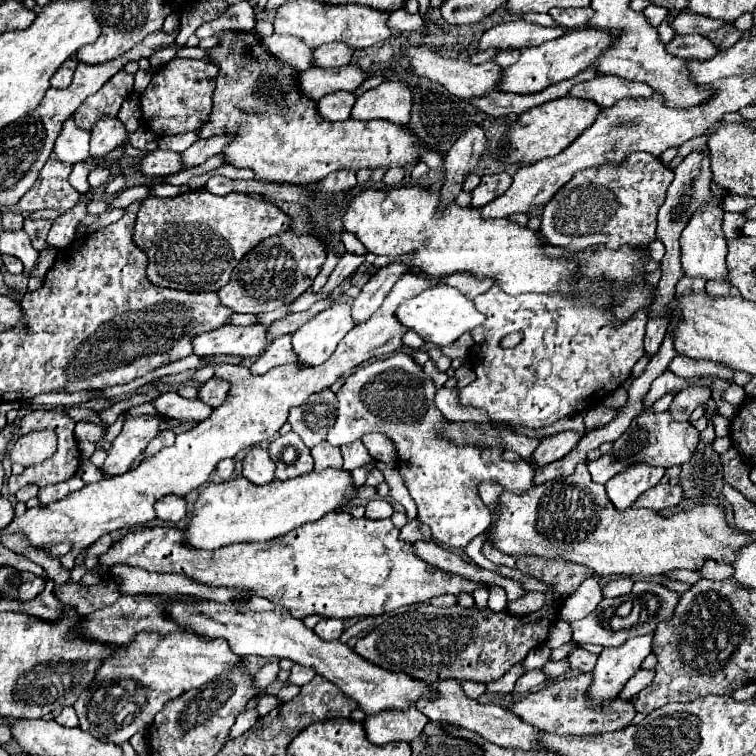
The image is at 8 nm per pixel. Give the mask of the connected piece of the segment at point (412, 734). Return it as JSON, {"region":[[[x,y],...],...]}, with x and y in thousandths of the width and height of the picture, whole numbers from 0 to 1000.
{"region":[[[545,937],[537,944],[500,944],[500,950],[484,950],[481,963],[492,984],[508,987],[516,981],[545,981],[566,958],[563,944]]]}

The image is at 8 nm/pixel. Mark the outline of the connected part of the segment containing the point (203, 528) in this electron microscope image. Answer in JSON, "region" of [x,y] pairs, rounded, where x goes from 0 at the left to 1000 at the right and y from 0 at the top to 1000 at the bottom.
{"region":[[[455,619],[413,622],[394,632],[360,635],[349,643],[339,643],[323,630],[294,640],[278,640],[265,651],[257,667],[243,717],[267,728],[283,728],[312,717],[352,717],[394,696],[423,688],[429,680],[447,675],[455,661],[471,656],[474,646],[466,638],[466,627]]]}

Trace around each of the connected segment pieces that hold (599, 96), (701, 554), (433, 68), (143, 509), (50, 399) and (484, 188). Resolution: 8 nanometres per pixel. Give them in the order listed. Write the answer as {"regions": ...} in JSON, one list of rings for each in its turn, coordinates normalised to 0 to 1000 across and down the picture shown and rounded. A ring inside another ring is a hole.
{"regions":[[[[796,101],[786,103],[780,108],[770,108],[754,119],[754,127],[775,130],[788,135],[796,143],[807,143],[817,132],[825,130],[860,130],[865,124],[865,116],[860,116],[852,108],[831,108],[817,101]]],[[[775,608],[767,611],[762,616],[762,622],[749,632],[735,632],[730,638],[709,640],[696,653],[667,651],[661,664],[664,664],[661,683],[659,683],[659,677],[653,677],[651,693],[643,701],[646,714],[651,714],[656,725],[661,725],[667,733],[675,733],[680,738],[693,738],[693,735],[712,735],[712,738],[722,738],[722,741],[743,738],[743,741],[751,741],[759,746],[772,746],[772,749],[783,751],[791,762],[807,762],[807,759],[815,759],[815,762],[870,762],[870,759],[881,759],[892,751],[921,754],[937,738],[942,738],[947,743],[966,746],[971,741],[971,728],[995,717],[995,709],[989,704],[963,696],[958,672],[947,669],[947,667],[926,667],[913,675],[894,677],[889,683],[876,683],[873,677],[865,677],[857,672],[847,672],[847,675],[831,672],[831,675],[820,677],[802,656],[799,643],[788,640],[780,632]]],[[[542,61],[542,63],[534,63],[534,71],[542,79],[548,98],[556,98],[561,103],[569,103],[569,106],[585,111],[595,124],[601,124],[611,132],[638,130],[646,122],[659,119],[661,106],[664,106],[664,90],[656,82],[640,82],[640,85],[627,87],[619,79],[590,79],[590,77],[579,74],[574,66],[569,66],[566,61]]],[[[537,360],[521,376],[519,386],[511,392],[511,397],[500,407],[500,413],[495,413],[484,426],[468,431],[450,450],[442,468],[421,484],[394,484],[394,479],[389,479],[389,481],[378,481],[378,484],[365,484],[365,487],[354,489],[352,495],[339,497],[320,481],[278,481],[270,471],[251,468],[225,484],[214,484],[214,489],[209,489],[198,497],[180,500],[177,505],[169,505],[169,508],[161,508],[153,513],[140,513],[135,519],[138,526],[177,521],[183,513],[188,513],[190,508],[196,508],[201,503],[209,503],[212,497],[235,495],[235,492],[243,492],[243,489],[251,489],[259,484],[278,484],[278,487],[283,487],[286,497],[294,497],[307,508],[299,532],[294,537],[288,537],[272,556],[262,558],[257,566],[238,571],[233,577],[230,590],[212,595],[204,606],[188,611],[180,622],[172,622],[159,630],[138,632],[130,640],[114,640],[103,651],[95,651],[85,661],[77,661],[66,669],[48,669],[48,672],[34,675],[29,683],[19,685],[19,690],[13,693],[11,701],[29,704],[34,709],[37,720],[48,722],[48,725],[69,722],[77,717],[93,717],[95,728],[87,735],[82,735],[79,743],[85,751],[95,754],[98,738],[106,733],[106,728],[116,725],[135,706],[143,706],[153,698],[177,698],[183,693],[204,688],[206,685],[204,667],[209,659],[214,659],[220,653],[246,656],[249,651],[265,646],[275,635],[278,624],[286,619],[286,614],[291,608],[310,606],[325,590],[357,585],[365,577],[365,571],[370,569],[370,563],[378,558],[381,540],[399,534],[415,519],[437,513],[447,500],[452,500],[458,492],[476,484],[479,479],[526,466],[534,458],[532,444],[540,439],[540,434],[532,431],[529,423],[524,421],[526,405],[532,399],[553,392],[563,381],[579,378],[579,376],[587,376],[587,368],[574,370],[574,368],[566,368],[556,360]]],[[[119,516],[119,519],[101,519],[101,520],[86,520],[86,519],[67,519],[57,520],[40,528],[44,537],[61,534],[70,537],[98,537],[98,534],[108,534],[108,532],[116,532],[122,526],[130,526],[132,516]]],[[[667,228],[664,230],[638,233],[635,246],[627,249],[627,254],[624,254],[624,272],[627,275],[638,275],[646,267],[651,267],[653,262],[664,259],[675,249],[675,241],[677,241],[677,233],[667,230]]]]}

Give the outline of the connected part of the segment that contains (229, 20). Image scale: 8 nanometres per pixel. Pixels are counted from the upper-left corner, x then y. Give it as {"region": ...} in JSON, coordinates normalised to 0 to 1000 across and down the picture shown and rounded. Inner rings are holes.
{"region":[[[315,3],[315,5],[307,5],[302,11],[302,16],[294,19],[291,24],[267,32],[257,45],[262,50],[275,50],[275,48],[283,48],[283,45],[296,42],[296,40],[323,40],[323,42],[331,42],[336,37],[333,26],[336,26],[336,21],[333,21],[331,3]]]}

